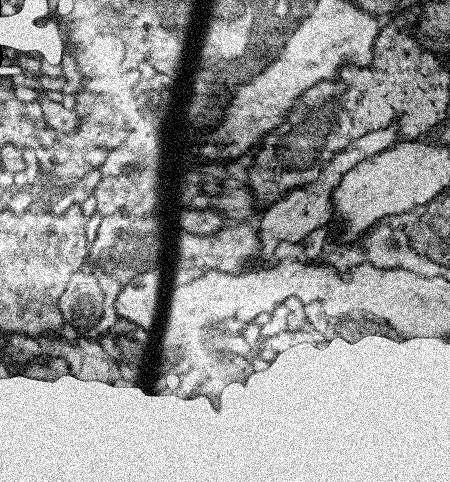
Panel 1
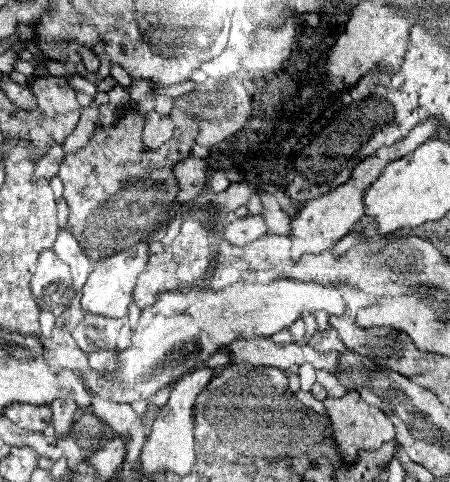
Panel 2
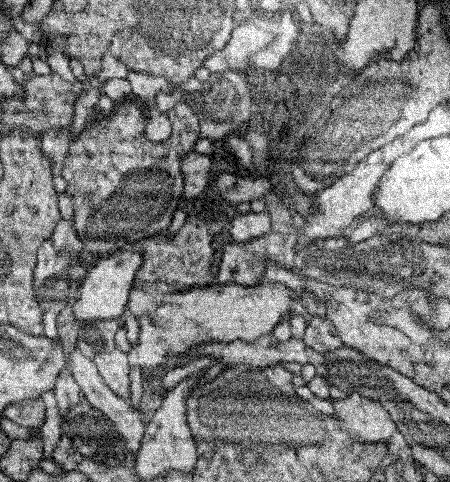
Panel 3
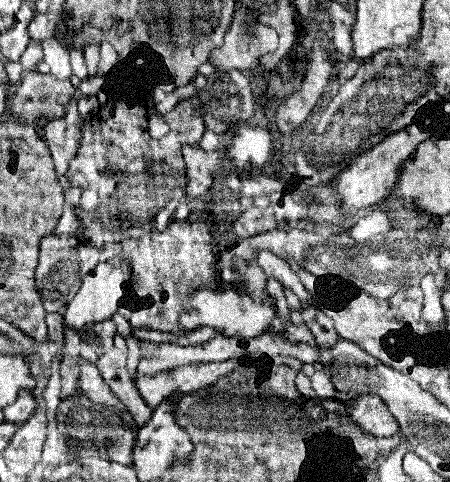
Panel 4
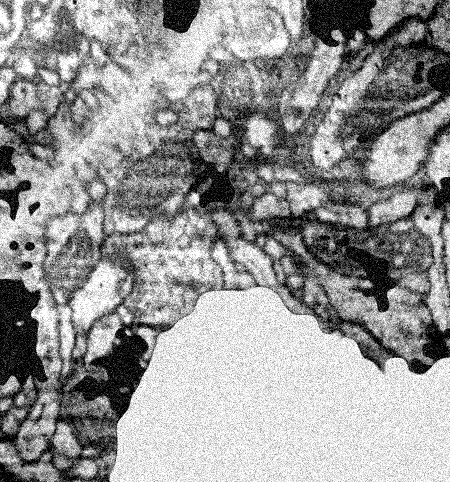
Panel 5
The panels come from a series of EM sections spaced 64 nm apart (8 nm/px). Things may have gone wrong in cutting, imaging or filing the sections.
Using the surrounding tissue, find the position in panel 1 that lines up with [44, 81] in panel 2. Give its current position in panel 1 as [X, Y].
[81, 94]

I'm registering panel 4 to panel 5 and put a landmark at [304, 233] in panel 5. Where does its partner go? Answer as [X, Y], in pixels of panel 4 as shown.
[295, 242]

